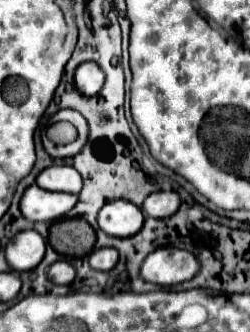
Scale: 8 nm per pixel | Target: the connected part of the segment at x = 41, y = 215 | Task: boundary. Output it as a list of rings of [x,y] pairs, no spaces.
[[[39,185],[25,189],[21,197],[21,213],[29,221],[55,221],[65,217],[77,203],[77,195],[63,191],[45,191]]]

